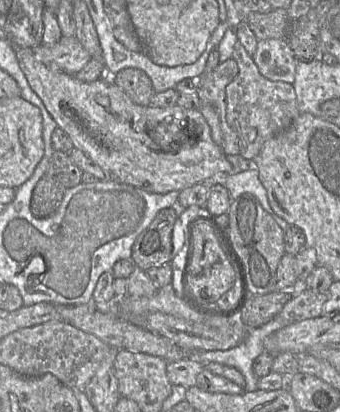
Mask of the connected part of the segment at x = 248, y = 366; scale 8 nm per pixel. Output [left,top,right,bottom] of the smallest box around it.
[184,315,288,391]

